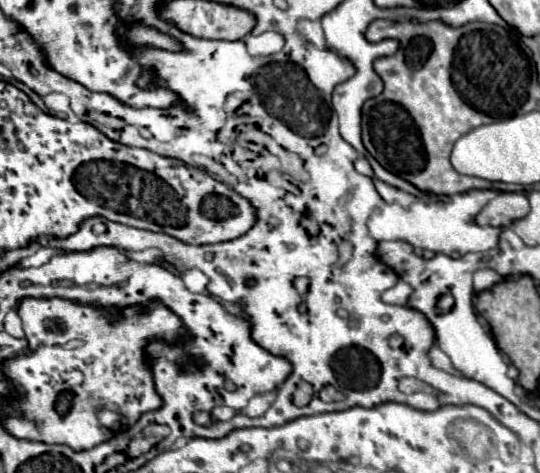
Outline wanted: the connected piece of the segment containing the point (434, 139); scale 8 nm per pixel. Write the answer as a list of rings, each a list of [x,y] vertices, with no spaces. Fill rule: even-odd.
[[[373,20],[365,32],[369,42],[397,38],[401,48],[395,56],[377,58],[373,64],[385,82],[385,90],[363,104],[363,144],[383,168],[429,194],[453,196],[473,188],[491,188],[491,182],[483,178],[457,174],[449,162],[451,148],[461,134],[497,120],[467,106],[451,82],[453,52],[463,34],[465,28],[455,28],[441,20],[425,24]]]

